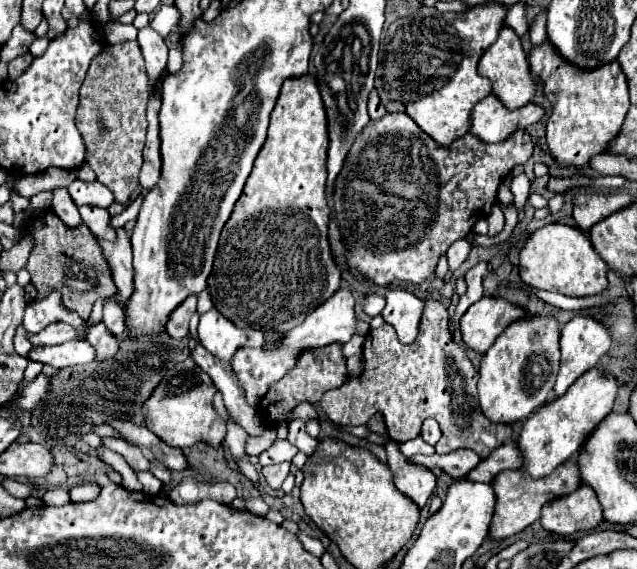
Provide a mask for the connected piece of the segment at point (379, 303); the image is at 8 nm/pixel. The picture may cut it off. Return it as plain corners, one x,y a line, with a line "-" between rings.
368,295
368,297
366,297
366,307
364,307
364,311
366,311
368,315
376,317
376,315
380,315
380,313
384,311
384,307
386,307
386,299
384,299
382,295

